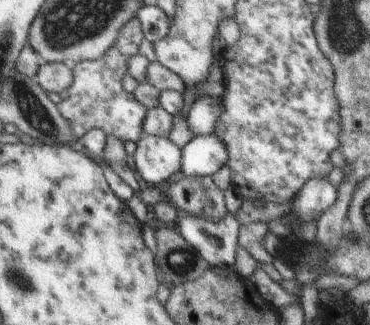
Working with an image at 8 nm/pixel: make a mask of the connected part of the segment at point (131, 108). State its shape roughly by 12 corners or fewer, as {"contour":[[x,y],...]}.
{"contour":[[142,24],[119,29],[103,56],[72,66],[57,108],[77,138],[92,128],[143,136],[149,109],[121,84]]}

